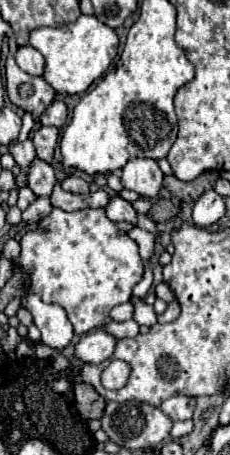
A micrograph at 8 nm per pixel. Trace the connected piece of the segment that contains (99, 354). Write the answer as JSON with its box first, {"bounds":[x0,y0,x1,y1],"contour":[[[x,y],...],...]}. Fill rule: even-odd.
{"bounds":[76,328,118,364],"contour":[[[104,328],[92,330],[92,332],[84,334],[80,338],[80,342],[76,344],[76,356],[82,362],[90,362],[90,364],[104,362],[114,354],[116,342],[118,342],[118,338],[110,332],[106,332]]]}

